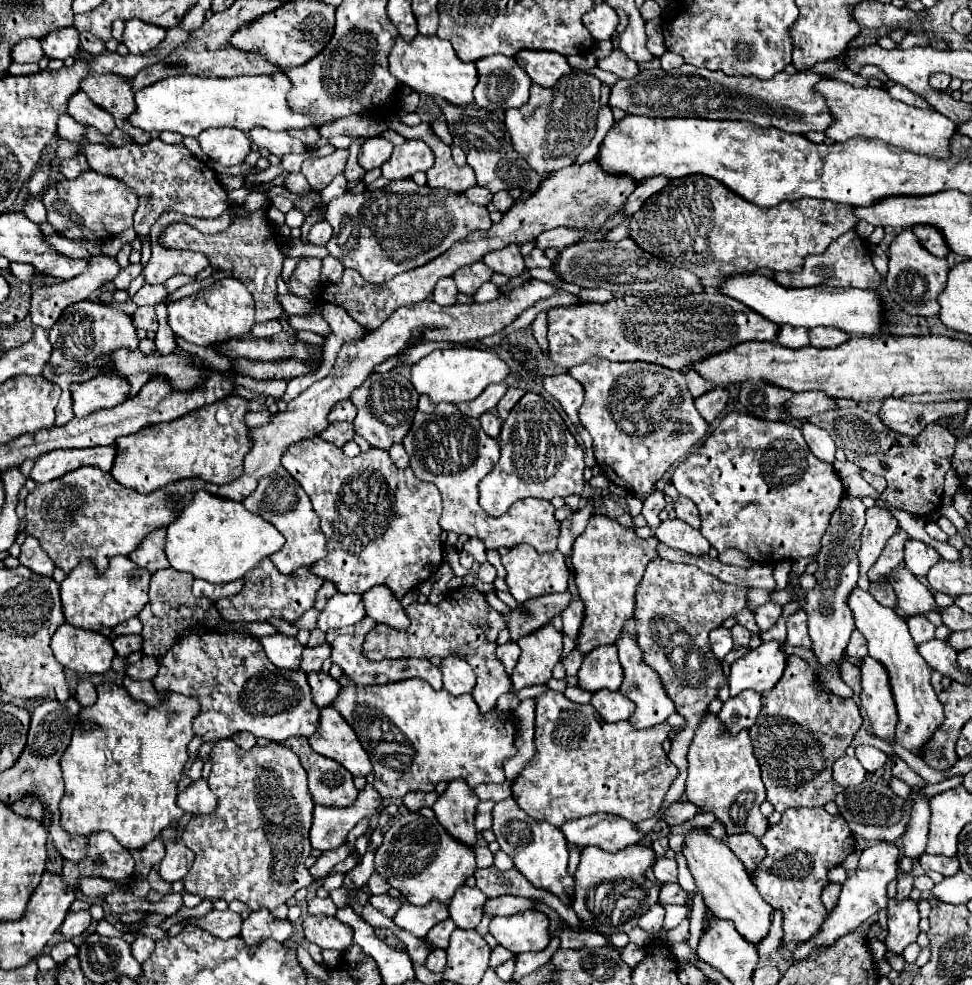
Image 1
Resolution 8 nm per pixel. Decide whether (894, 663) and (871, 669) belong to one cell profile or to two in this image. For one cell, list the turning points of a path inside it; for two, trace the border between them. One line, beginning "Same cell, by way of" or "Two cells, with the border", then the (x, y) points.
Two cells, with the border (868, 655), (881, 662), (890, 677), (891, 693), (893, 693), (899, 718), (895, 731), (895, 742)

